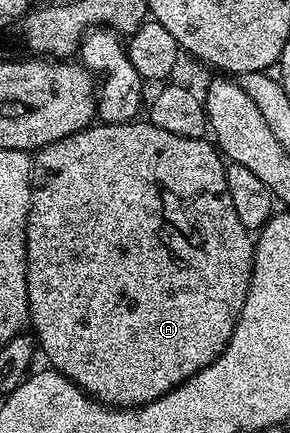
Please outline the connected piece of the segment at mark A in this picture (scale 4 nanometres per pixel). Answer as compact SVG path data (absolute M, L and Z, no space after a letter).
M132 120L130 122L105 122L92 124L86 130L79 130L75 134L65 136L53 144L44 146L33 158L31 172L32 188L31 203L27 209L27 312L29 315L29 326L37 339L37 346L40 351L47 353L50 369L66 376L70 382L77 384L83 389L83 393L94 398L95 401L105 406L116 408L134 408L147 406L153 400L165 396L175 386L180 386L187 378L192 378L198 370L204 370L208 364L229 344L233 336L233 328L236 320L239 319L241 308L247 299L249 284L251 283L251 269L255 263L255 242L252 231L241 224L237 211L233 208L233 200L229 196L229 184L227 183L227 166L221 157L220 151L207 138L186 138L185 136L173 136L173 132L165 132L165 128L157 128L150 120Z

